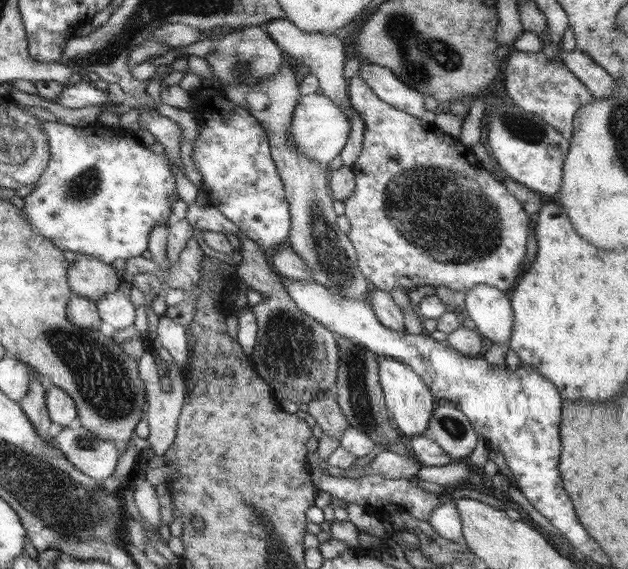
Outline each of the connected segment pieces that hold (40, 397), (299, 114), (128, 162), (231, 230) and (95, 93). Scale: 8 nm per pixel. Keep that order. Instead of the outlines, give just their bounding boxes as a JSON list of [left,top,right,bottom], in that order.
[[20,370,61,444],[290,94,351,164],[24,122,179,264],[185,202,241,236],[54,82,110,109]]

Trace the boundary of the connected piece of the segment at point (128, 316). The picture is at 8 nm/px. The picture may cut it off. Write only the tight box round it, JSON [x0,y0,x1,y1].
[96,287,137,331]

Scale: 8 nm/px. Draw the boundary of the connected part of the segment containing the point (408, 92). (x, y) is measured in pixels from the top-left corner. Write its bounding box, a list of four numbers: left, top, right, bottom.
[358,62,436,121]

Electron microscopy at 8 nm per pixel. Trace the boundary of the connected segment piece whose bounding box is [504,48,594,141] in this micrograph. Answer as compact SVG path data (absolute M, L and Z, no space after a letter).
M513 48L506 58L504 78L506 94L517 108L538 116L545 124L562 132L569 141L572 140L576 116L594 100L588 88L558 57L546 58L542 51L526 54Z

